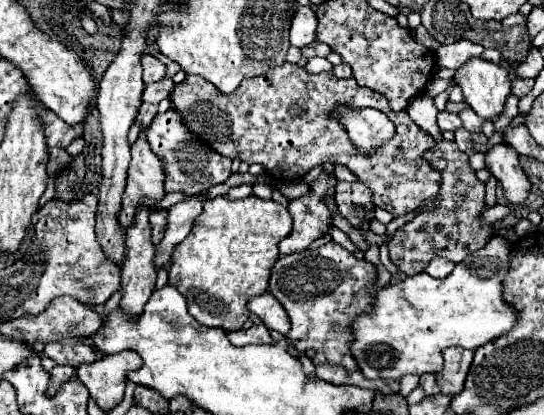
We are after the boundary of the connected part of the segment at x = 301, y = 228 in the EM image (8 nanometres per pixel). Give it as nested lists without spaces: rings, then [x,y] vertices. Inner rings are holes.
[[[326,171],[310,185],[310,195],[302,195],[288,203],[288,211],[294,219],[292,233],[280,241],[280,255],[304,251],[312,241],[330,233],[332,211],[326,207],[326,199],[334,199],[336,179]]]

